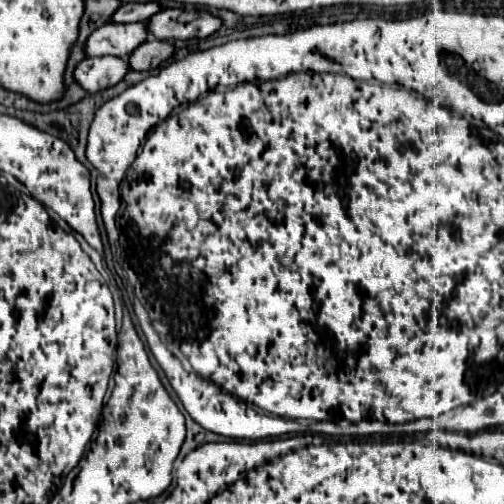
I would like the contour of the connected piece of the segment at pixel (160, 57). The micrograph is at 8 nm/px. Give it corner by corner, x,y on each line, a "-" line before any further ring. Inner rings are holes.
145,40
135,54
127,58
127,64
131,70
143,72
143,70
155,70
159,64
163,64
173,54
173,44
161,42
161,40

